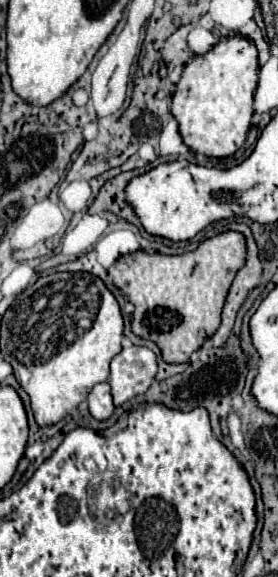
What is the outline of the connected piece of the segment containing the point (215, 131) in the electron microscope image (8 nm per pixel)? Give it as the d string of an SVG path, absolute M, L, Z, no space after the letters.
M232 34L222 38L210 52L194 56L176 84L172 114L180 124L184 144L208 158L230 158L242 148L252 128L254 92L260 78L258 50L252 40Z

